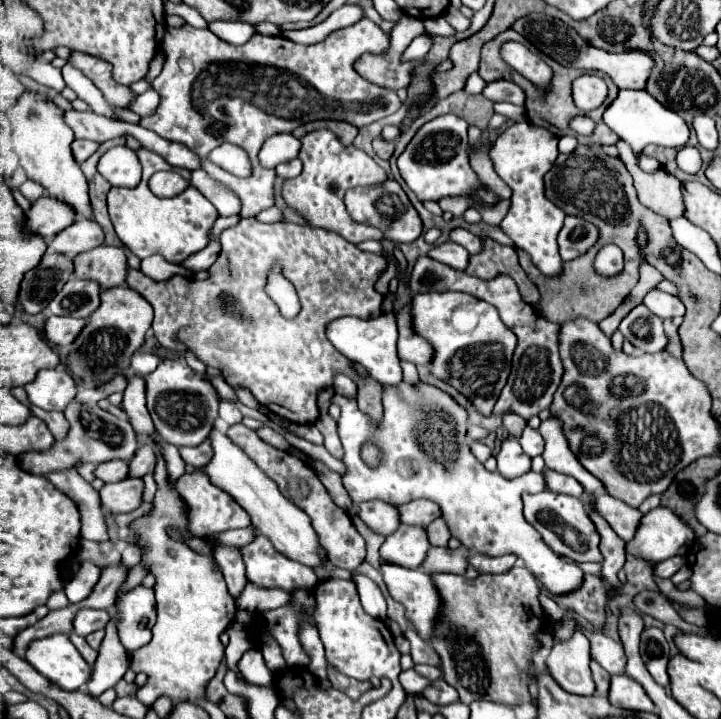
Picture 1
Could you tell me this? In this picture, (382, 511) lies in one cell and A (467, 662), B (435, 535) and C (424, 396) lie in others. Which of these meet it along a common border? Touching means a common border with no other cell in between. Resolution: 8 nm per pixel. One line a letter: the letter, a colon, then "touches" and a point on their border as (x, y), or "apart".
A: apart
B: apart
C: touches (376, 499)

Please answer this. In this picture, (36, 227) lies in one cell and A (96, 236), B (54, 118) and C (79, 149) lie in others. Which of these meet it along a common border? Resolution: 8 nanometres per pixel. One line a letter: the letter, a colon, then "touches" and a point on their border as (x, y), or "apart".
A: touches (63, 229)
B: touches (62, 202)
C: apart

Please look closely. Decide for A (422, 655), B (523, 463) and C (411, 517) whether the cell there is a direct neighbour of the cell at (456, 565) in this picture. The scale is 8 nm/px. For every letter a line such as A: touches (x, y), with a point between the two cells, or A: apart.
A: apart
B: apart
C: apart

